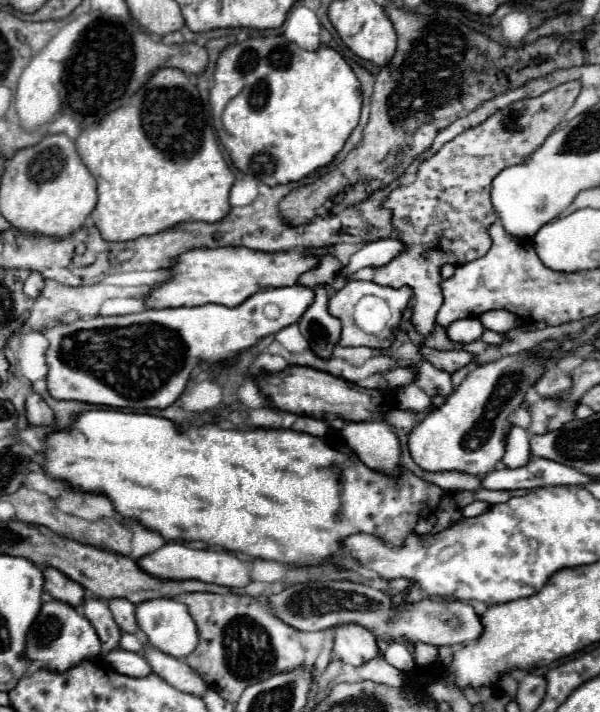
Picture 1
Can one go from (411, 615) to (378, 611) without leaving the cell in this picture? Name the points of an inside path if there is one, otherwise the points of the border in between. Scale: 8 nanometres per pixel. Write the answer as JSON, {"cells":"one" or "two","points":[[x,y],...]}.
{"cells":"one","points":[[394,613]]}

